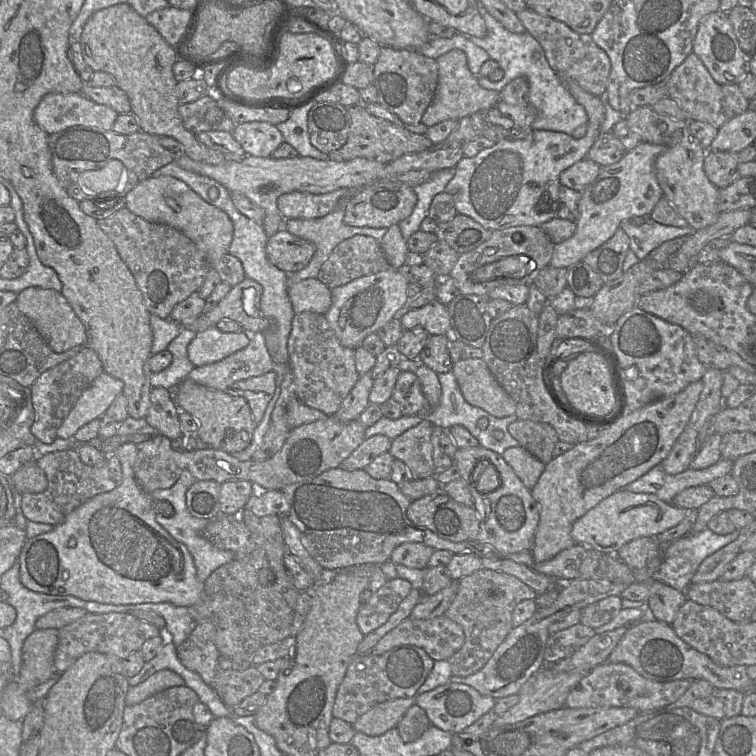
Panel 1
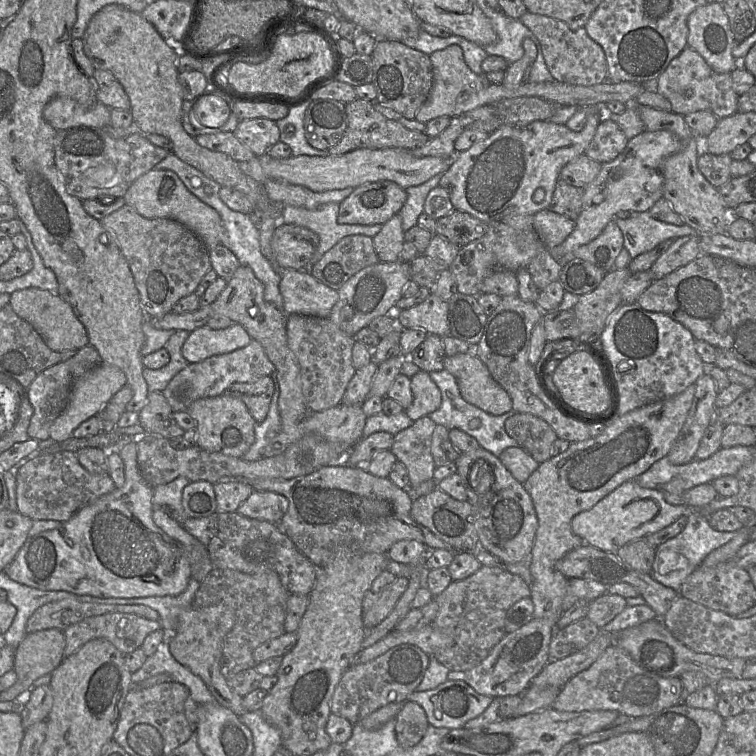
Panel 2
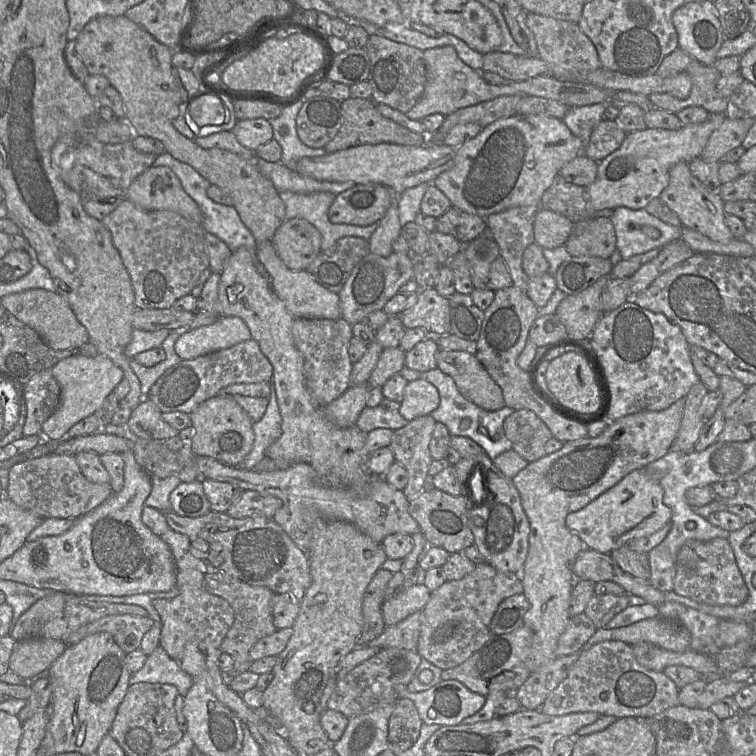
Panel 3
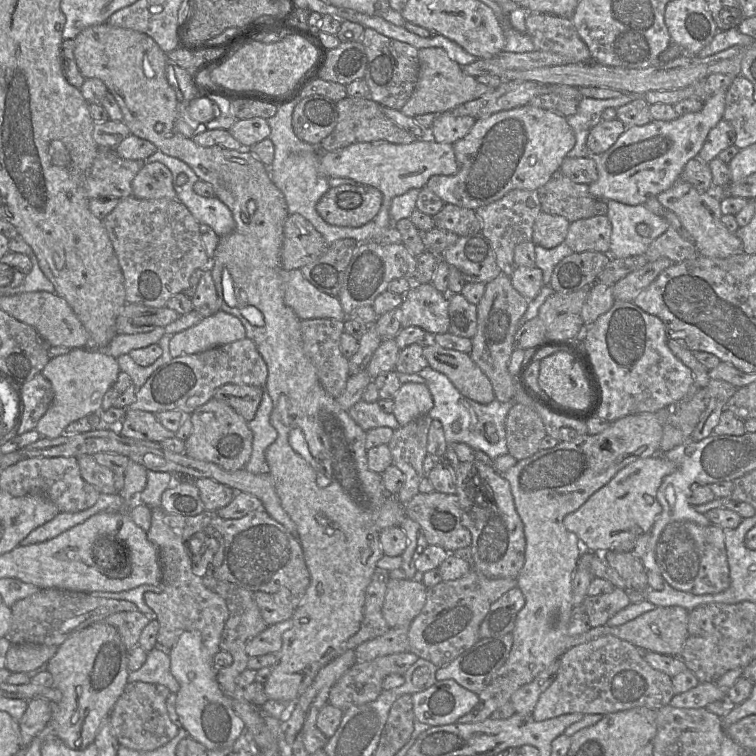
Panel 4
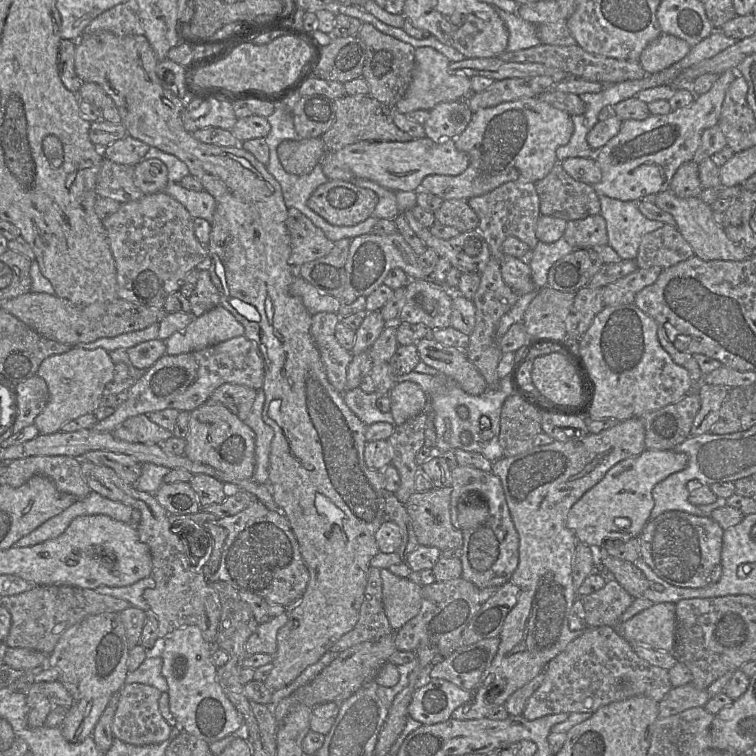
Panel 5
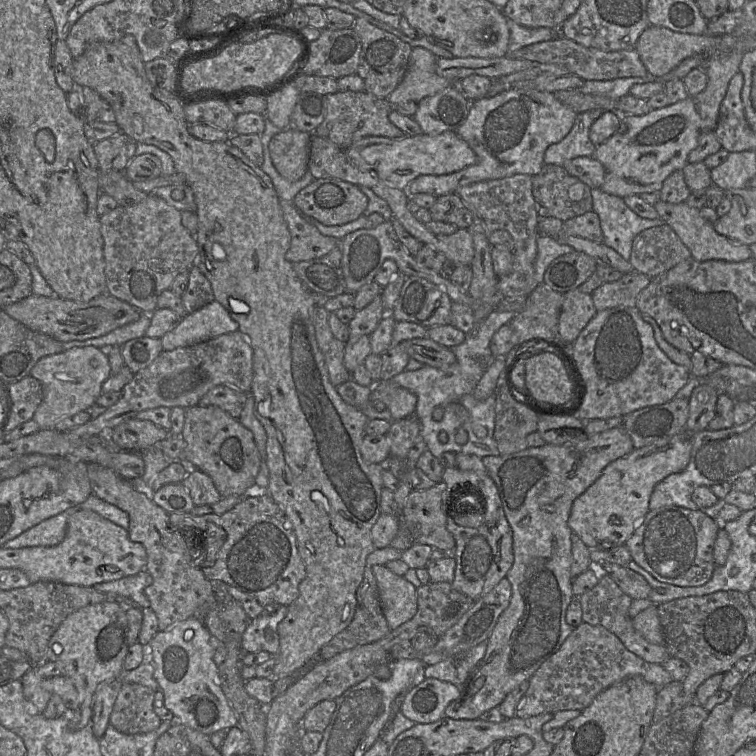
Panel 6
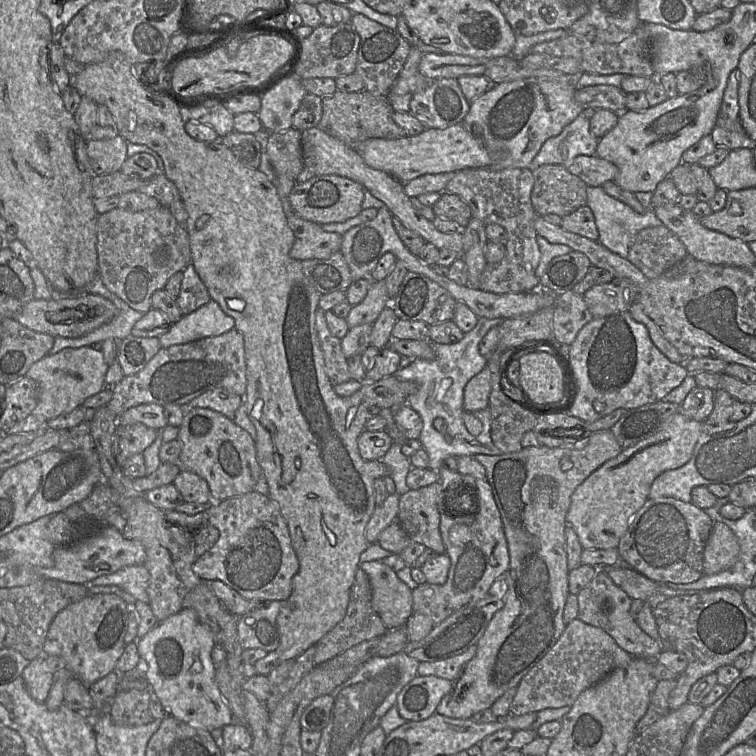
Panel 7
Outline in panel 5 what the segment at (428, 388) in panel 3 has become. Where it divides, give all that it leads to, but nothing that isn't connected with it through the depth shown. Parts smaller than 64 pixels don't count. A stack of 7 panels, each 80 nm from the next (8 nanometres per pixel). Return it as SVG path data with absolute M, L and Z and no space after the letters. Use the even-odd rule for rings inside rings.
M413 382L396 383L388 394L395 425L401 425L410 418L427 410L429 397Z

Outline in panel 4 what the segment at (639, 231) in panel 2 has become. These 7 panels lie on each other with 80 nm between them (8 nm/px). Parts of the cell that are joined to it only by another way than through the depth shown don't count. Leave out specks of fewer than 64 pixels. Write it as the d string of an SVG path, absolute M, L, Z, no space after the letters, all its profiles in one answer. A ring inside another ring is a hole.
M609 200L606 203L608 209L606 216L612 228L610 251L614 258L623 259L645 254L652 241L669 228L668 222L662 216L652 213L644 205L627 205L614 200ZM641 223L650 227L651 232L648 237L638 234L637 225Z

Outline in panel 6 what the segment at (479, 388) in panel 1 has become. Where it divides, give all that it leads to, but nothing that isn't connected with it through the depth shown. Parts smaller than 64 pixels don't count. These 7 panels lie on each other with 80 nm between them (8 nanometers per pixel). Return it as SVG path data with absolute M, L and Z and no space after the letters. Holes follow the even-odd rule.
M428 336L394 344L399 344L410 358L435 368L448 368L456 360L450 347L438 344Z

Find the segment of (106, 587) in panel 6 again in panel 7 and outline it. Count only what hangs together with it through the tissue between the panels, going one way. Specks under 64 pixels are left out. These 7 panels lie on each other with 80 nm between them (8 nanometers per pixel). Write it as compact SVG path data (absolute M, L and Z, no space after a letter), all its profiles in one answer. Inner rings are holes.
M144 565L126 566L115 573L98 576L92 585L115 585L132 595L136 600L149 604L146 591L150 579L149 571Z

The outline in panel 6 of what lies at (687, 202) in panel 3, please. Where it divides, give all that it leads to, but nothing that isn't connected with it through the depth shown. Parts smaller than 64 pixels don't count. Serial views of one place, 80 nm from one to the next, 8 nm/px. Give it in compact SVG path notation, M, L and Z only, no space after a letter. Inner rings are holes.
M658 200L653 206L659 217L675 231L689 249L691 258L697 261L724 260L728 262L741 262L752 258L748 245L719 234L714 229L713 223L702 217L700 209L691 207L685 202L672 204L662 200Z

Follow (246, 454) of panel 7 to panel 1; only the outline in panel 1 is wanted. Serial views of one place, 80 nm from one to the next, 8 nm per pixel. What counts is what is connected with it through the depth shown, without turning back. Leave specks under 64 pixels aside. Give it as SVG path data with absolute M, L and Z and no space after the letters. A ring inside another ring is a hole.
M185 378L172 390L172 397L181 411L188 412L199 422L196 435L210 449L235 454L251 444L257 423L245 398L227 391L207 388L189 378Z

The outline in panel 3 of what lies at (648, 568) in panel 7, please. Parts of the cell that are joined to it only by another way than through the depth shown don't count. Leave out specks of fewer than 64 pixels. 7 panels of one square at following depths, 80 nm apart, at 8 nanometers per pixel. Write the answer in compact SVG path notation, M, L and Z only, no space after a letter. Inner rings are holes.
M725 538L687 541L676 556L673 590L678 595L713 606L738 606L747 600L749 594L733 550Z

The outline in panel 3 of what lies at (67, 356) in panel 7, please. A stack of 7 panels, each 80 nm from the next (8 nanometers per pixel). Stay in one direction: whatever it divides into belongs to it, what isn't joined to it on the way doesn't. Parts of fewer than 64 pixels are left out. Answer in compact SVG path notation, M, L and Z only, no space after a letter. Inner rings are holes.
M76 353L56 363L51 370L60 386L58 407L42 425L42 431L51 441L62 440L73 425L94 414L124 378L123 371L101 354L86 357Z

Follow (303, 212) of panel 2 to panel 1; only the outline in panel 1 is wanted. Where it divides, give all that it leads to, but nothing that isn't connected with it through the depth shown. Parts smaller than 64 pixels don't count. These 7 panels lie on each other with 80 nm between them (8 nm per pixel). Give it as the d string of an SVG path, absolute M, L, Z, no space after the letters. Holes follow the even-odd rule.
M344 203L337 204L334 210L320 218L313 219L284 219L282 229L287 230L293 235L309 240L315 245L315 253L310 262L300 271L289 275L289 284L308 278L317 278L322 264L327 260L332 250L343 240L354 235L370 236L380 241L387 228L354 227L344 222Z

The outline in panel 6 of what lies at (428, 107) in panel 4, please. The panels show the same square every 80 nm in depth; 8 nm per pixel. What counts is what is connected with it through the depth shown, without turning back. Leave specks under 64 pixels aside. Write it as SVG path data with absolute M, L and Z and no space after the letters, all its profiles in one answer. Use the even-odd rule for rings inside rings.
M412 48L405 76L387 98L393 108L409 101L418 103L458 83L437 74L437 60L438 57L425 48Z

